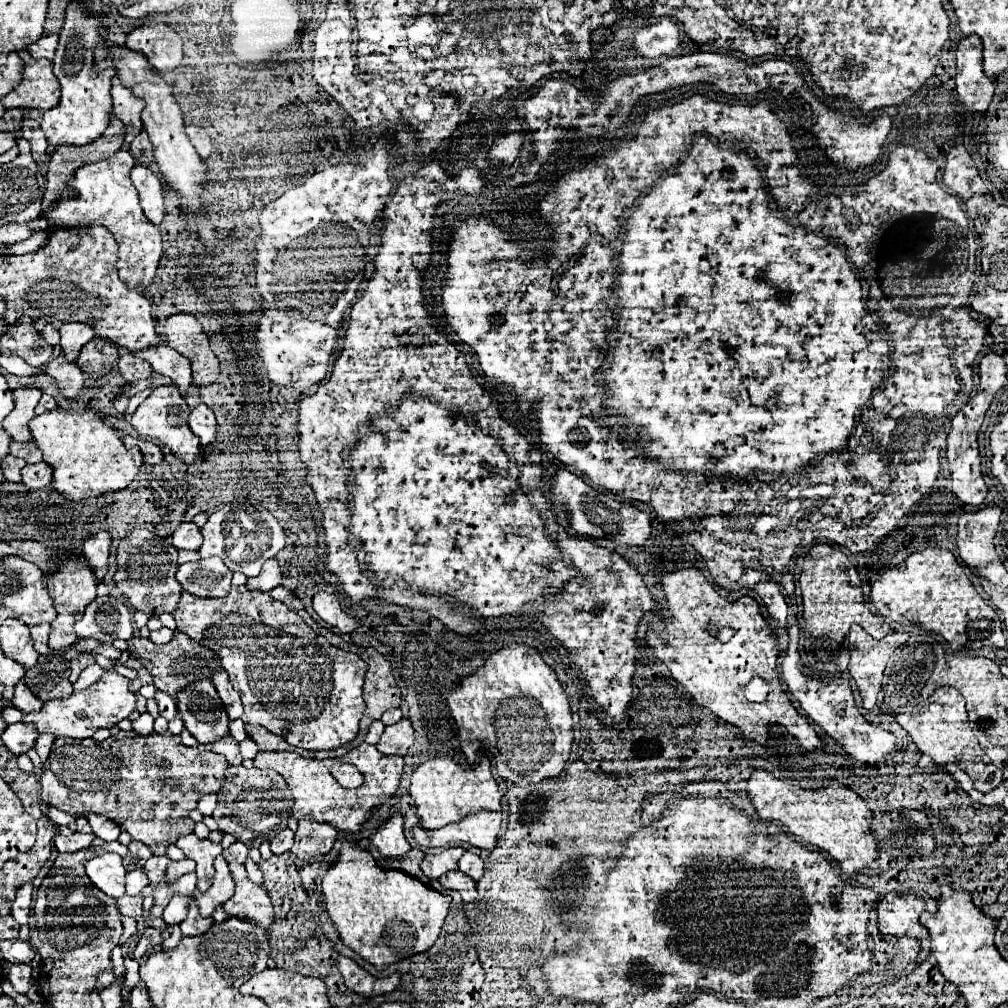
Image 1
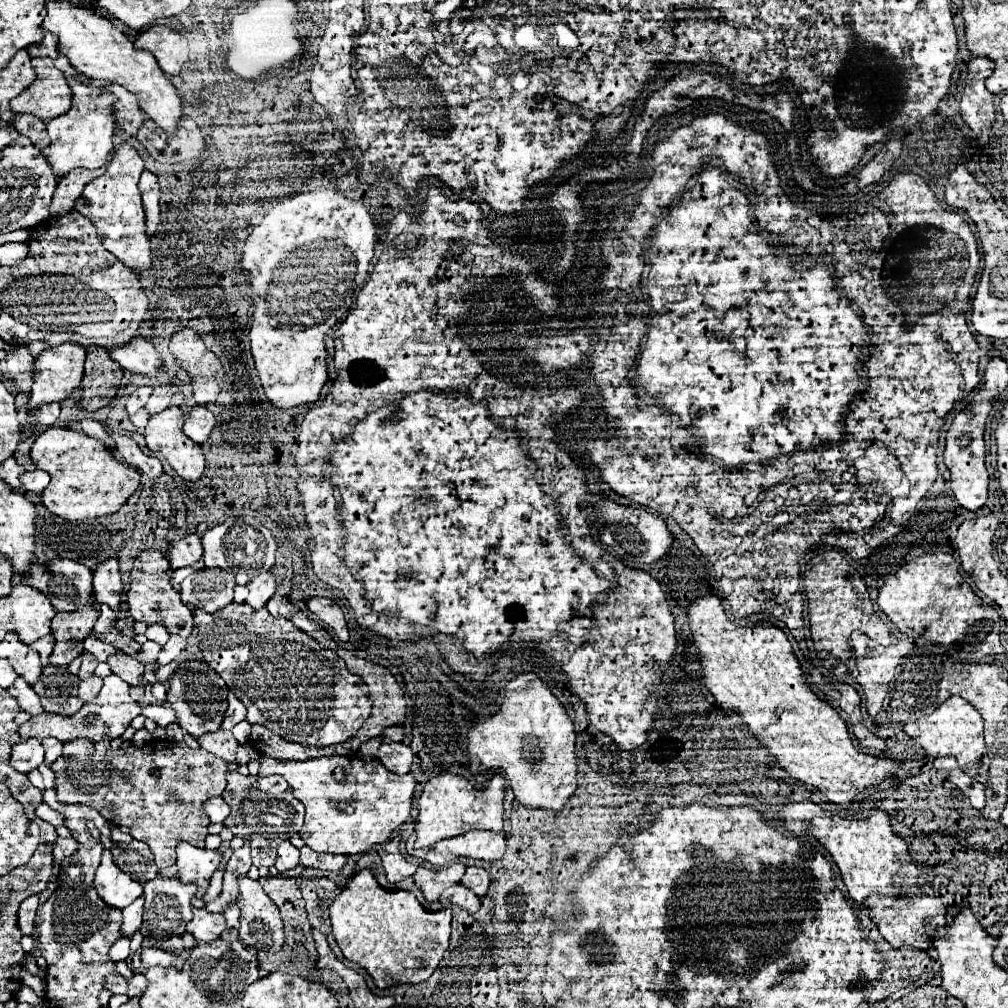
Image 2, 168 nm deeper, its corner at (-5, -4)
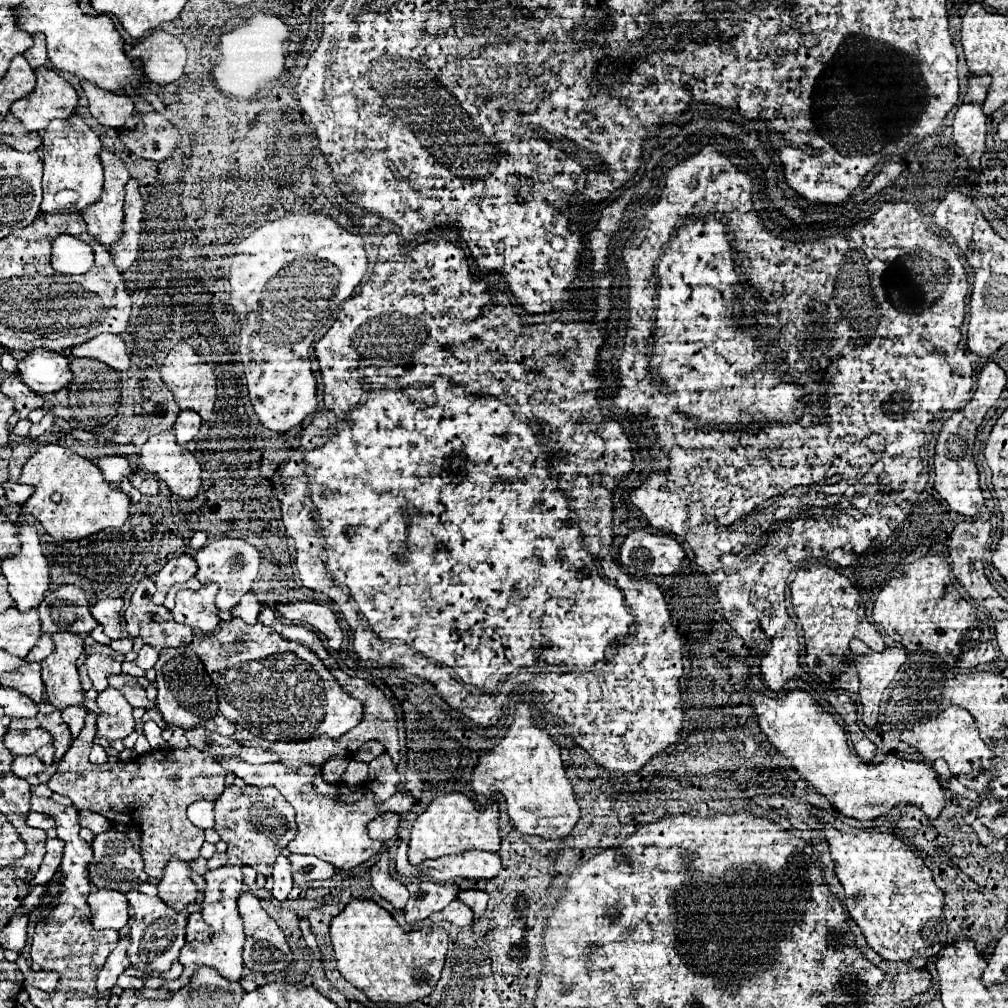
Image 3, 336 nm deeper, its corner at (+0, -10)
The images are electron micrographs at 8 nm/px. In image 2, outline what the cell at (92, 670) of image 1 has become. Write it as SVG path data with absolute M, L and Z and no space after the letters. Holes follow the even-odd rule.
M90 676L90 678L86 678L86 680L80 682L80 692L78 692L78 696L80 696L84 702L90 702L90 698L94 698L94 696L100 692L100 688L102 688L102 678Z

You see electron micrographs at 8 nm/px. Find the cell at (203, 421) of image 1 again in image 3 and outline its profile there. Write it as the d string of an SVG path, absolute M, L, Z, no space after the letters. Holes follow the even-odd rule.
M181 410L175 424L173 424L177 444L185 444L185 442L193 440L199 432L199 426L201 426L201 416L197 416L197 412Z

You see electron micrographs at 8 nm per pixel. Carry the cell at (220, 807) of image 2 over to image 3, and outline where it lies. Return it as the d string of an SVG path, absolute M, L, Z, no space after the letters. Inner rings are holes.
M197 800L197 802L193 802L187 808L187 816L189 816L189 820L195 826L199 826L203 830L215 826L215 820L213 820L213 802L211 800Z

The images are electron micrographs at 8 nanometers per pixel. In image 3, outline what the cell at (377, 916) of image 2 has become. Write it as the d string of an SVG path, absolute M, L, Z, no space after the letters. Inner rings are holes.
M353 900L331 922L331 944L337 970L355 988L363 990L373 1002L411 1004L429 996L441 976L447 932L443 928L423 928L405 932L393 916L373 900Z

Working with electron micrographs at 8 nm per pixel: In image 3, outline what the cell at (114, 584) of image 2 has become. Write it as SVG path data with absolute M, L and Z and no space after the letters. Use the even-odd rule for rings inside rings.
M107 598L107 600L99 600L93 608L91 608L93 618L103 626L103 632L111 638L111 640L119 640L121 636L121 614L123 614L123 600L119 598Z

